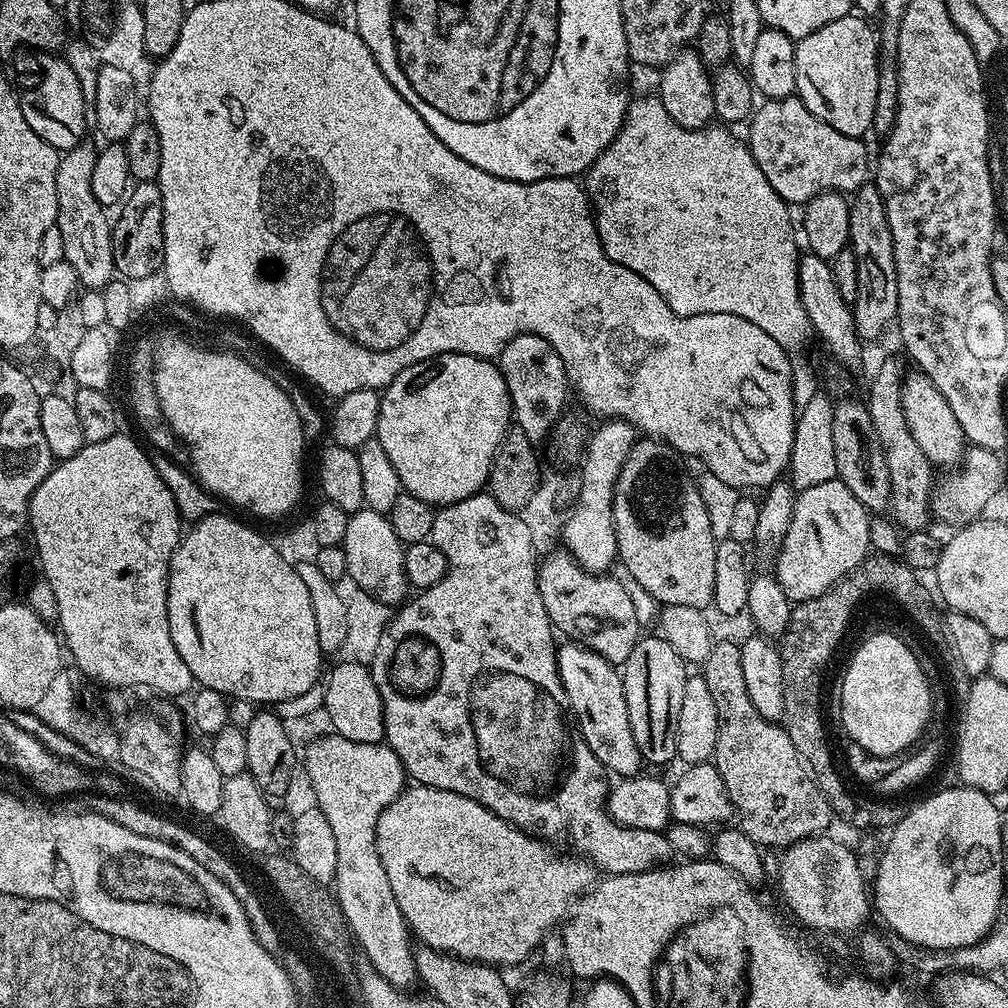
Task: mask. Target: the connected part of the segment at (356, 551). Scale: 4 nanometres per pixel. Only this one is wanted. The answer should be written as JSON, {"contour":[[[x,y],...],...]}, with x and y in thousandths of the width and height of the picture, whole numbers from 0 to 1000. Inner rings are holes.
{"contour":[[[362,503],[348,509],[343,518],[343,534],[339,543],[343,550],[345,572],[354,578],[355,583],[386,601],[402,598],[407,587],[405,565],[401,563],[402,541],[398,540],[395,530],[391,530],[391,522],[382,509]]]}

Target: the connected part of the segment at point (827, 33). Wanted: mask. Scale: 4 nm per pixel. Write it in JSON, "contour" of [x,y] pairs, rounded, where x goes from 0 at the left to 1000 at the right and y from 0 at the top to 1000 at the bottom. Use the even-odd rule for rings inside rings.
{"contour":[[[842,14],[819,26],[812,26],[808,34],[789,41],[789,94],[819,125],[827,125],[836,135],[860,136],[867,121],[867,105],[871,92],[872,50],[866,25],[852,14]]]}

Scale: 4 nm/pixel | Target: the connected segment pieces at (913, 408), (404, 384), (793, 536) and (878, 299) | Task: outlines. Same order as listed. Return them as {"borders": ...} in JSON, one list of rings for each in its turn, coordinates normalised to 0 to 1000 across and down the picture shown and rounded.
{"borders":[[[[905,367],[897,374],[893,383],[895,395],[895,411],[899,415],[899,423],[903,423],[903,431],[907,431],[907,438],[911,438],[911,446],[919,450],[919,454],[930,465],[944,466],[956,454],[958,438],[954,423],[950,423],[950,415],[946,415],[946,407],[942,407],[942,399],[931,391],[931,383],[923,379],[918,369]]],[[[438,349],[437,352],[431,355],[415,359],[411,363],[403,363],[403,367],[399,367],[399,371],[395,371],[385,381],[384,385],[380,386],[377,395],[377,406],[375,407],[375,423],[371,436],[379,438],[379,446],[383,446],[383,450],[387,454],[387,462],[391,462],[391,466],[395,466],[397,483],[400,487],[406,488],[411,494],[419,494],[419,498],[424,500],[439,502],[450,498],[458,498],[458,494],[466,494],[471,488],[477,487],[483,481],[484,471],[490,458],[490,450],[494,446],[498,435],[506,428],[508,420],[508,396],[495,364],[487,356],[478,353]]],[[[832,474],[796,485],[769,553],[770,576],[783,595],[807,595],[855,559],[862,551],[864,539],[863,509]]],[[[858,181],[852,188],[844,191],[841,207],[843,208],[841,241],[851,260],[851,292],[849,301],[845,303],[845,311],[849,316],[849,330],[853,332],[854,338],[861,339],[871,336],[876,331],[877,324],[881,320],[884,322],[889,316],[891,280],[887,244],[879,216],[879,204],[868,182]]]]}

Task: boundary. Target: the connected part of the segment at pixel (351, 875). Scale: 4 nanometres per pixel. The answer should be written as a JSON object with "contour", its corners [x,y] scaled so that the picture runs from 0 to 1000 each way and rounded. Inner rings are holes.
{"contour":[[[326,728],[313,734],[300,746],[300,762],[306,765],[306,774],[310,777],[310,786],[313,789],[313,801],[323,808],[323,815],[327,815],[327,823],[331,823],[331,839],[335,839],[335,859],[331,874],[331,888],[339,907],[349,924],[352,936],[361,943],[363,951],[369,955],[369,964],[377,968],[392,980],[405,982],[414,975],[413,950],[411,947],[411,930],[401,914],[399,903],[395,903],[395,895],[391,892],[391,883],[387,883],[387,874],[383,871],[383,863],[379,859],[379,851],[375,851],[375,835],[373,820],[375,812],[387,796],[396,792],[403,781],[403,767],[395,748],[386,742],[384,737],[364,738],[351,736],[334,728]]]}

